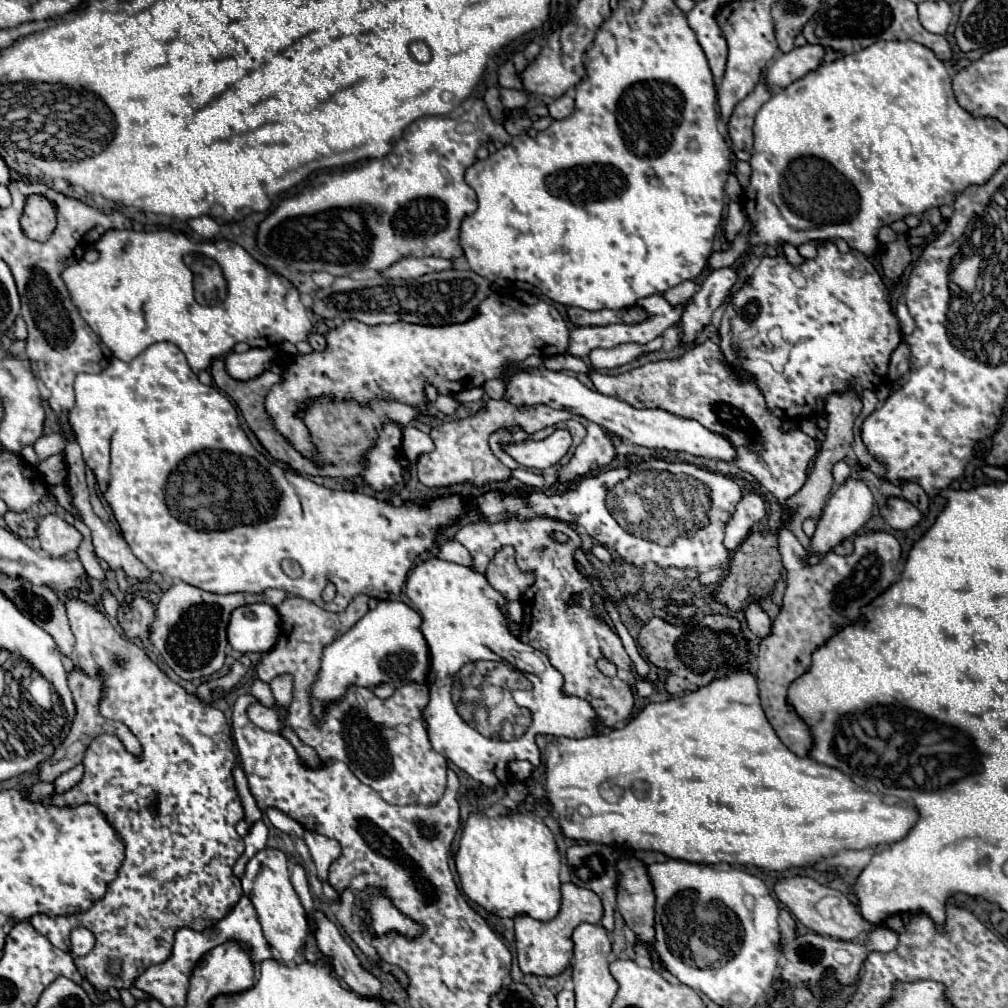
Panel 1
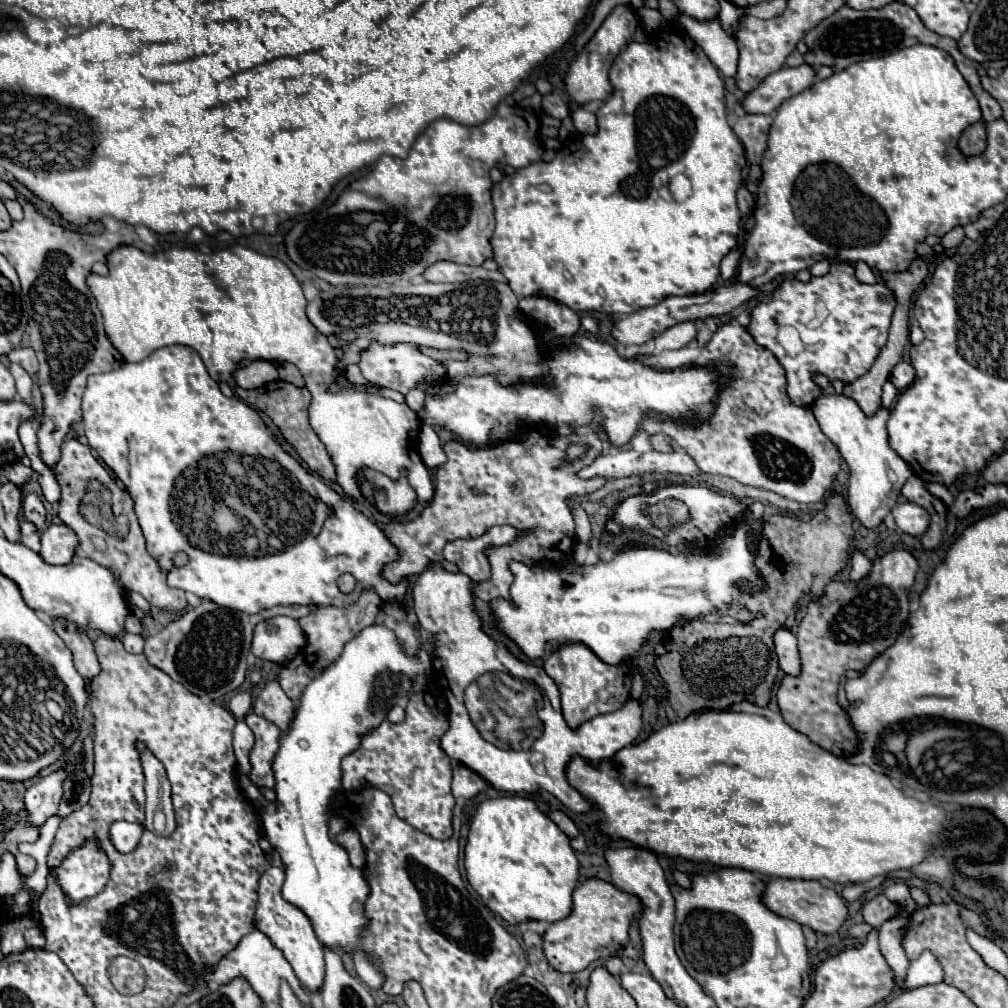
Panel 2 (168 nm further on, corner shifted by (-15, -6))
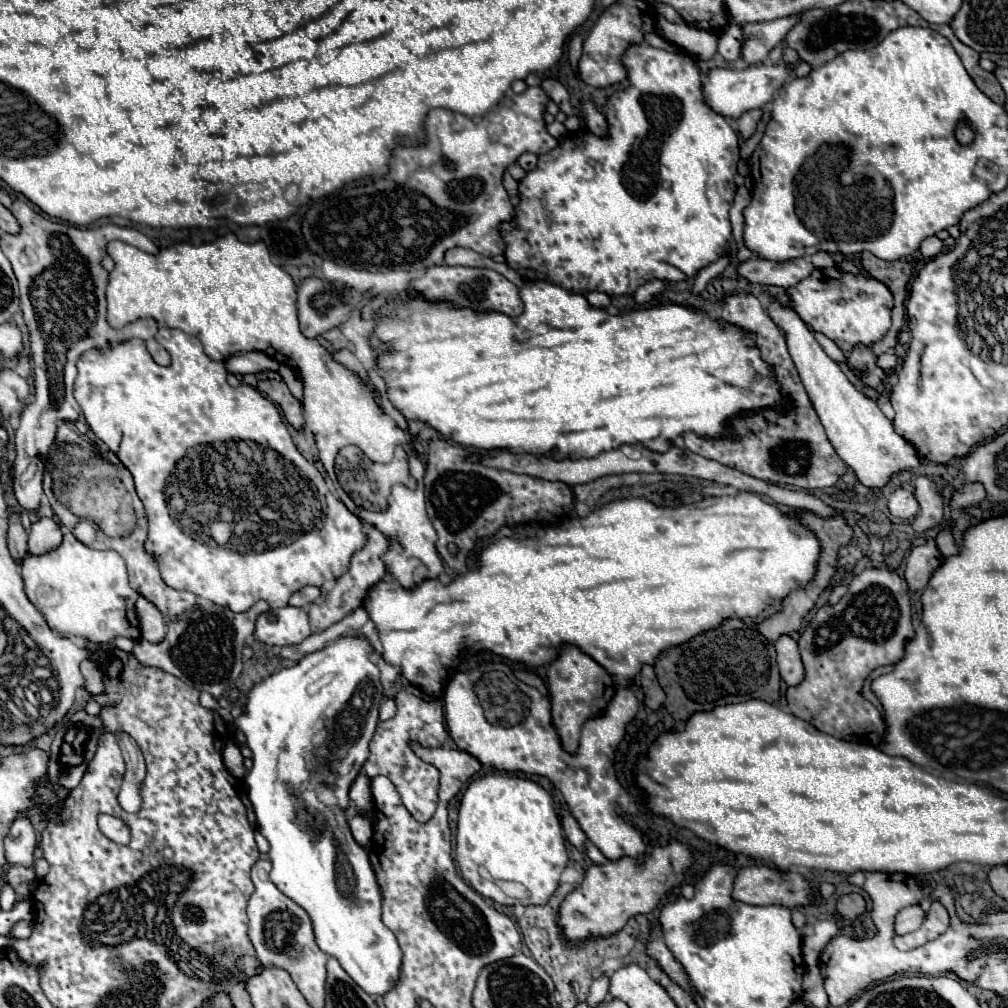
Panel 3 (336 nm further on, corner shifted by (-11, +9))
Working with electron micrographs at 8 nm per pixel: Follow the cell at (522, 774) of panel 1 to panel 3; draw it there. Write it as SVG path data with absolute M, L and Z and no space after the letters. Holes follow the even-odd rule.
M568 814L562 818L562 830L566 834L566 838L580 850L584 852L584 840L586 840L586 834L582 832L582 828L578 826L578 822Z

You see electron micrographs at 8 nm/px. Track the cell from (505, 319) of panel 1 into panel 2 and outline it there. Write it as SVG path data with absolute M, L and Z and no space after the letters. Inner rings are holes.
M372 341L372 345L362 353L362 359L358 365L370 383L376 383L380 387L390 387L390 389L400 391L400 393L408 393L410 389L414 389L416 383L422 383L424 379L440 379L446 375L444 363L422 355L418 351L418 347L412 343L380 345L380 343Z

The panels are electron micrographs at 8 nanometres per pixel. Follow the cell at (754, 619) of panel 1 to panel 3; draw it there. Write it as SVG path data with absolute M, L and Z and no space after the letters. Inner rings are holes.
M784 634L776 642L776 654L778 654L778 668L780 676L786 684L800 684L804 678L804 666L800 660L798 644L792 636Z

